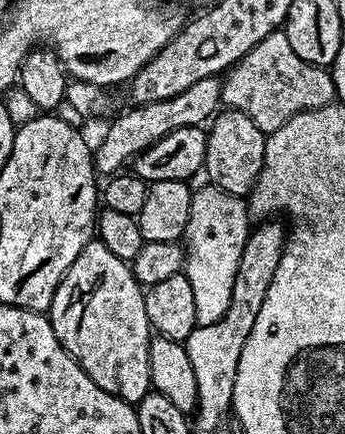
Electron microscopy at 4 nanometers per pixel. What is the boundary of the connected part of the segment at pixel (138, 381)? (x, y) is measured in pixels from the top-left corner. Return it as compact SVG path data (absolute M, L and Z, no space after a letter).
M92 240L81 248L77 260L65 272L57 292L53 296L53 304L49 311L51 327L61 340L65 352L77 360L77 364L105 392L117 396L123 402L138 404L146 394L152 393L153 387L149 376L149 344L153 331L149 324L149 316L145 316L144 287L140 286L130 265L122 262L105 244Z

